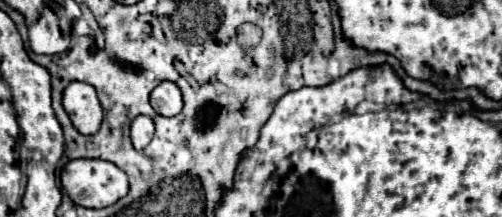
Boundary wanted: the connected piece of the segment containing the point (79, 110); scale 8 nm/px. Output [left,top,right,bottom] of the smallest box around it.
[62,81,102,135]

